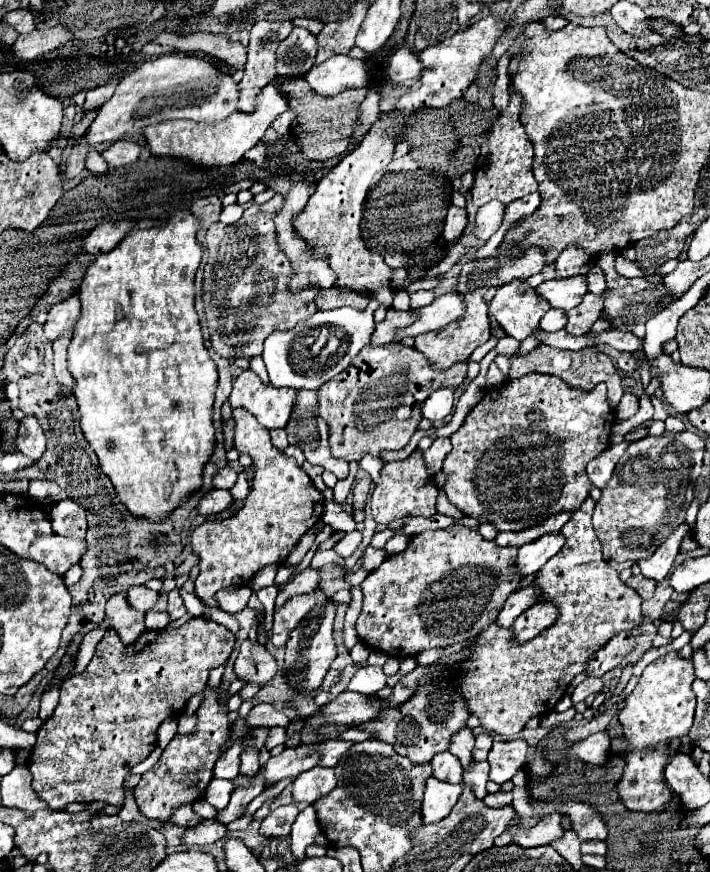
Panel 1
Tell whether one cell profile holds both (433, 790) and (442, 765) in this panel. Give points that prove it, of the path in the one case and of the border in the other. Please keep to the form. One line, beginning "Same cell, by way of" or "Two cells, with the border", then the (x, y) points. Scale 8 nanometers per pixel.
Two cells, with the border (432, 776), (434, 776), (436, 779), (439, 779), (440, 781), (445, 781), (451, 784), (462, 784)

